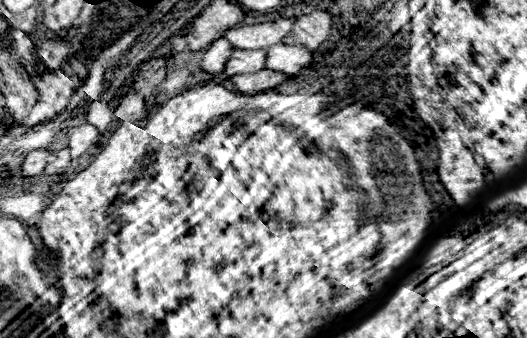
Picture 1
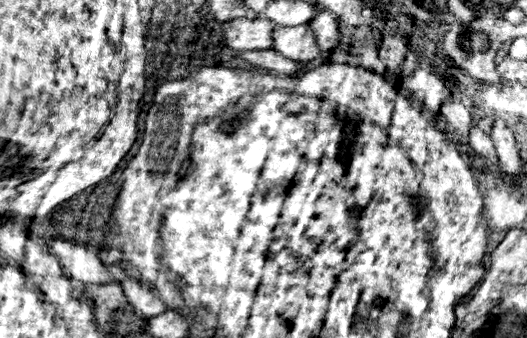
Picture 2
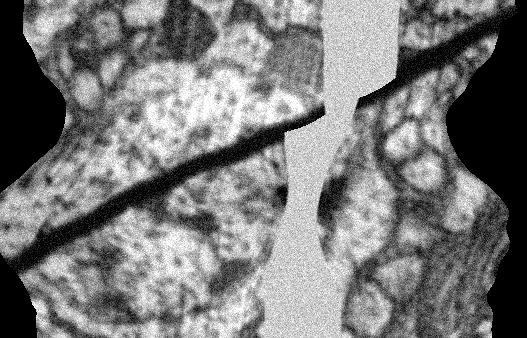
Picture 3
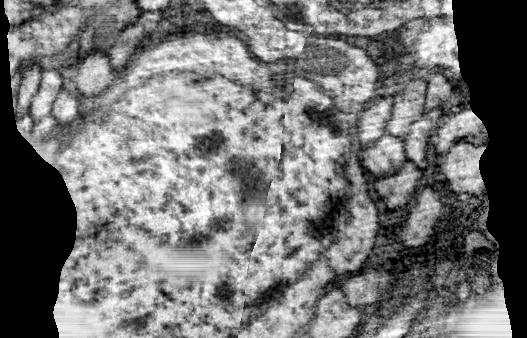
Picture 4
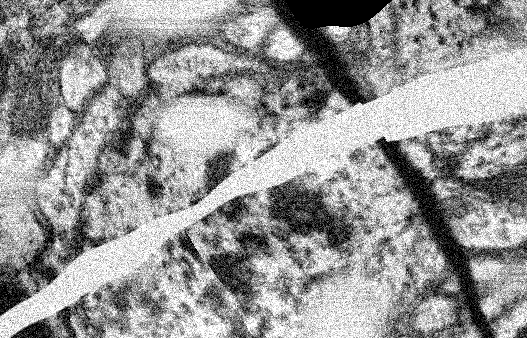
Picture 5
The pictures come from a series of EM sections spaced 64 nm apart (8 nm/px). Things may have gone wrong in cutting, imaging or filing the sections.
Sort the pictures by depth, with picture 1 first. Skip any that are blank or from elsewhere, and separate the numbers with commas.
1, 2, 3, 4, 5

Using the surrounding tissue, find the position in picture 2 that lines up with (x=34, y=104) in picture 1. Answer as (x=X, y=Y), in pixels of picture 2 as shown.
(x=493, y=71)

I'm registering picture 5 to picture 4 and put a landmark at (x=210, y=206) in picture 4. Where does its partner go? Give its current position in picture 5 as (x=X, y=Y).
(x=278, y=252)

